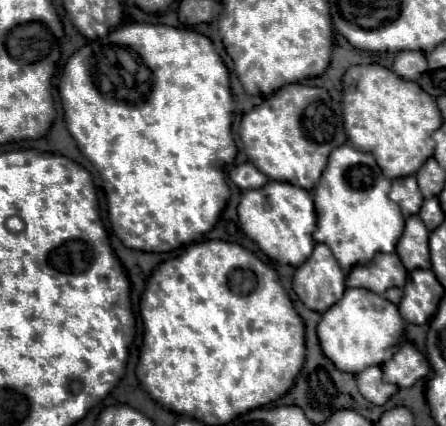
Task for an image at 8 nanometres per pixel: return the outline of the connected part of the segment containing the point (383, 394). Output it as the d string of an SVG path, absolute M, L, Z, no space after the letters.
M370 366L366 370L362 370L362 374L356 376L356 382L358 382L358 388L360 388L360 394L376 404L376 406L382 406L386 404L386 400L398 392L398 386L390 384L390 382L384 382L382 378L382 368L380 366Z

